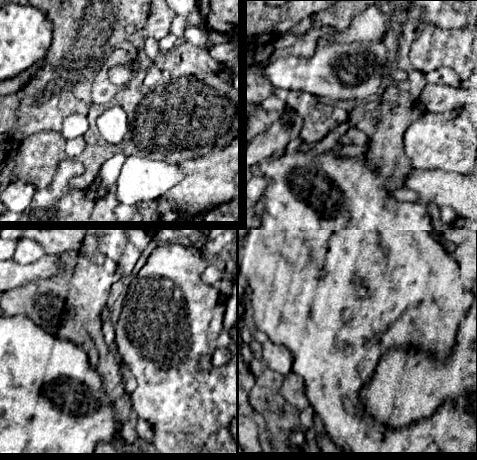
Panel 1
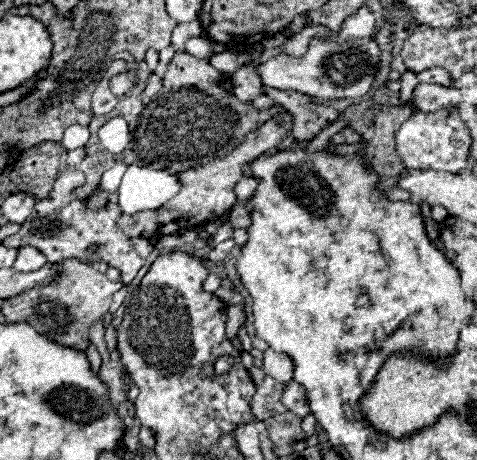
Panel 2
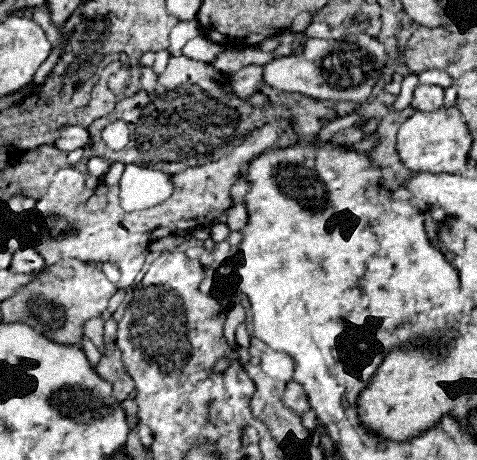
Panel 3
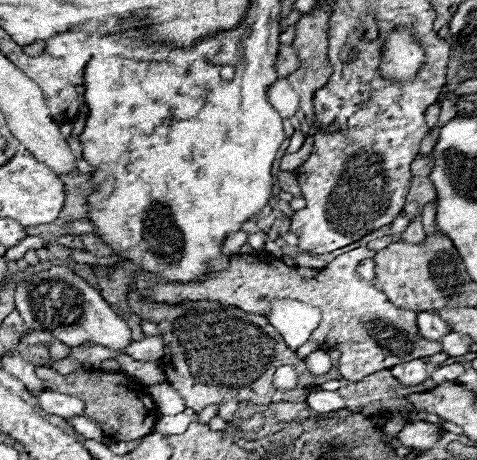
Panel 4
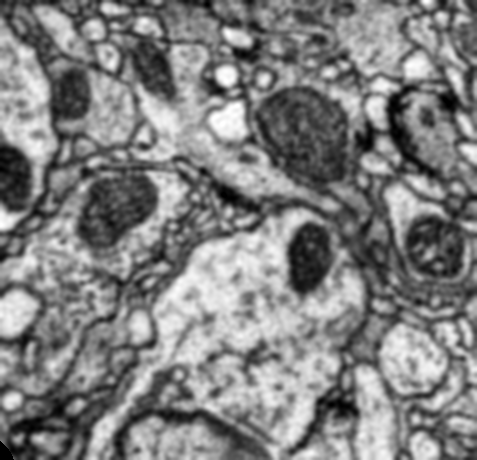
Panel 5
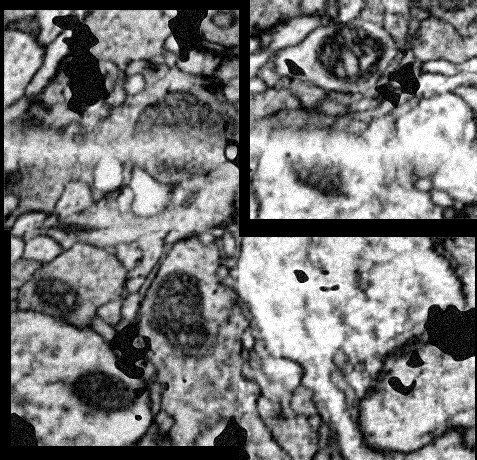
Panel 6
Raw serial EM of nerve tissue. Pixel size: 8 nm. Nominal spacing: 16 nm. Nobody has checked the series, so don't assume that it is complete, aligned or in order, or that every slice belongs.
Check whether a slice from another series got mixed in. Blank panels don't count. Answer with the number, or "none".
none

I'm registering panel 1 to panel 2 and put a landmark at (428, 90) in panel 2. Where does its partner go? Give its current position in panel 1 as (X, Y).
(436, 91)

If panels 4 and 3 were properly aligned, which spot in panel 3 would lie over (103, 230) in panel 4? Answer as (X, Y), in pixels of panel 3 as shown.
(350, 153)

